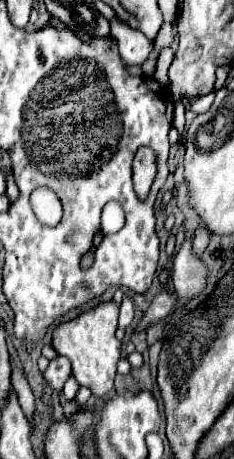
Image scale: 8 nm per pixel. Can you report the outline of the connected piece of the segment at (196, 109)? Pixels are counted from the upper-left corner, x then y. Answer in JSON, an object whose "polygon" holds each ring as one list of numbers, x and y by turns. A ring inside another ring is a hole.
{"polygon":[[211,91,209,95,201,95,201,97,195,97,193,101,189,101,189,111,193,115,201,115,201,113,207,113,211,103,215,99,215,91]]}

